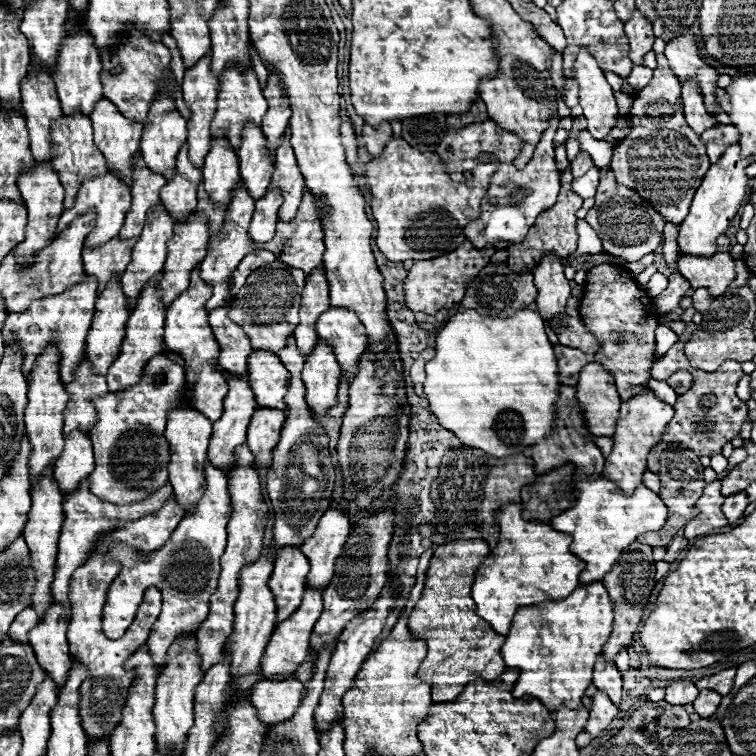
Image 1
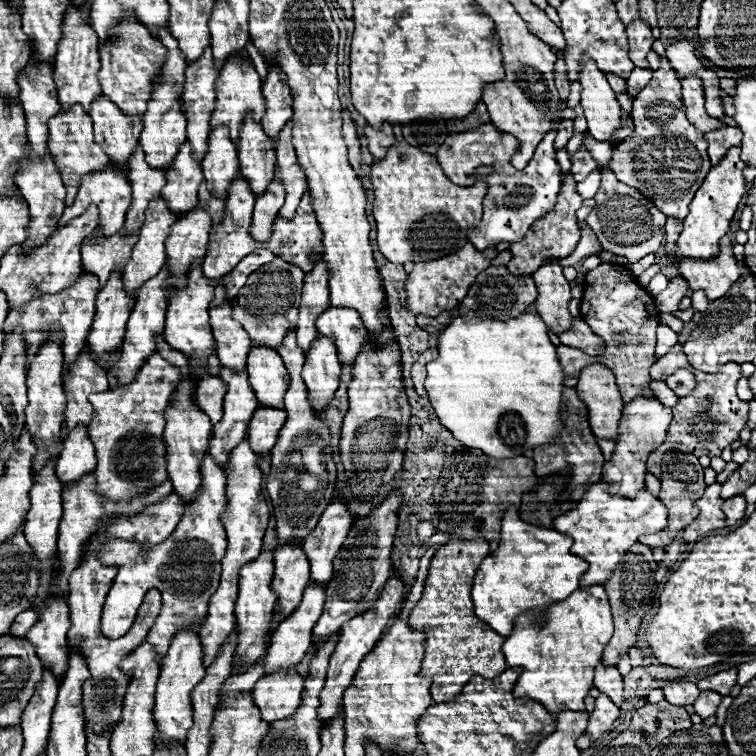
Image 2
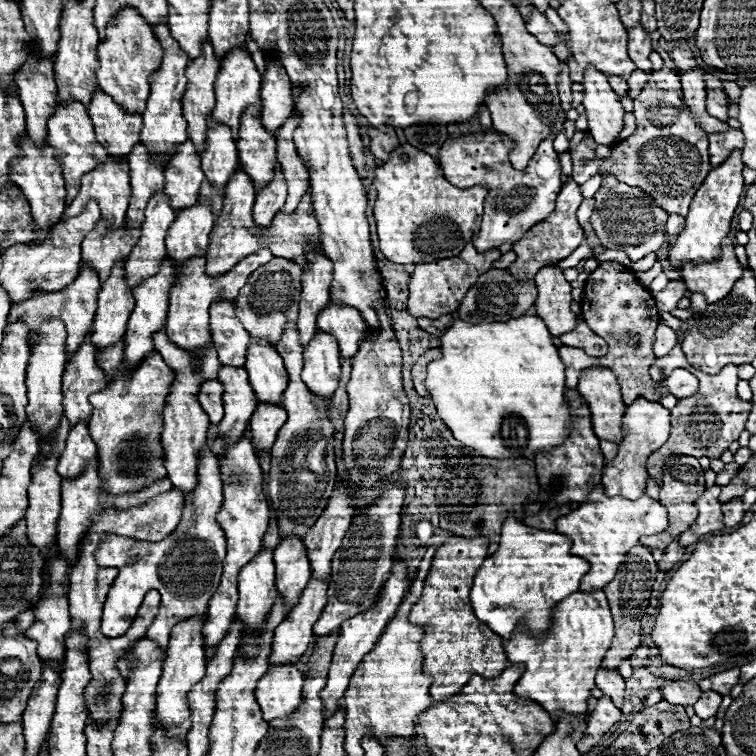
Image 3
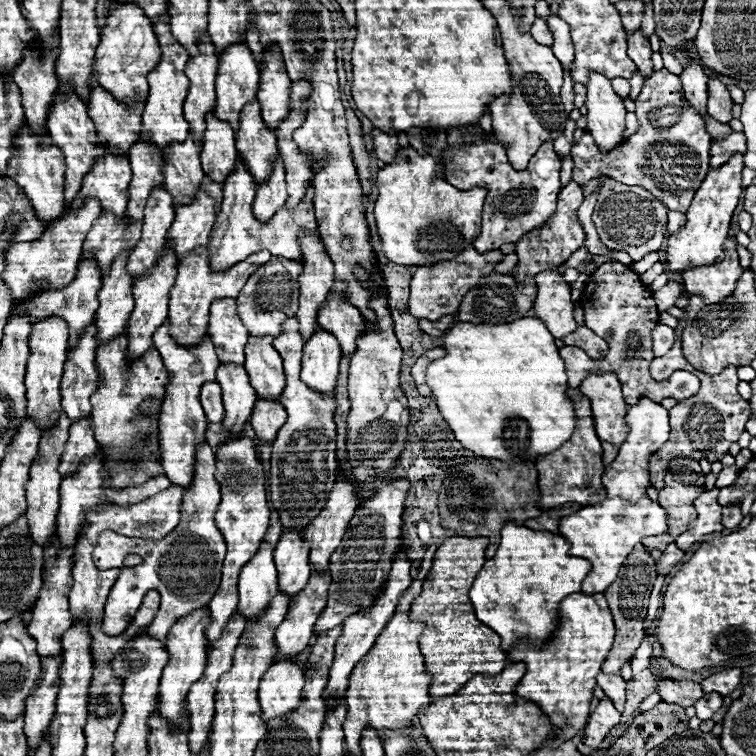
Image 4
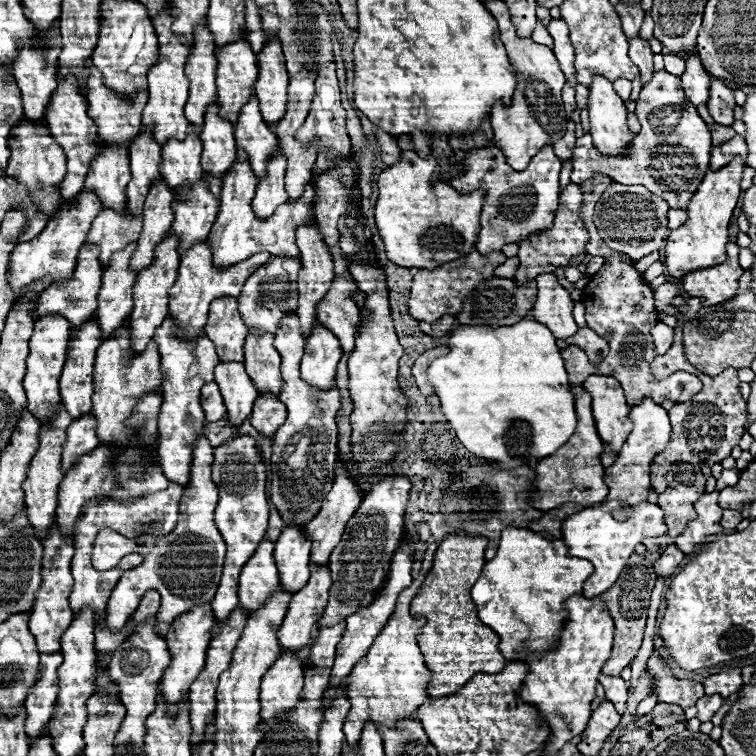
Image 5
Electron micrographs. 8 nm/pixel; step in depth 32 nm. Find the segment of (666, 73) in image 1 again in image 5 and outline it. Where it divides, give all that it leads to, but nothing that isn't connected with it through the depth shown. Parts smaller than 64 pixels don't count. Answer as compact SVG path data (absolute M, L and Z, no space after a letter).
M660 70L654 72L652 80L642 88L640 98L636 102L636 116L642 124L640 132L632 138L632 144L628 146L624 156L588 156L588 136L582 136L576 140L576 146L572 150L572 164L574 174L572 180L576 182L578 172L578 184L582 180L588 180L592 174L608 174L612 180L620 184L642 184L652 194L664 198L670 208L674 210L686 210L688 200L700 186L700 180L704 178L708 170L710 160L710 132L706 122L698 116L696 108L688 104L684 90L680 86L680 78Z

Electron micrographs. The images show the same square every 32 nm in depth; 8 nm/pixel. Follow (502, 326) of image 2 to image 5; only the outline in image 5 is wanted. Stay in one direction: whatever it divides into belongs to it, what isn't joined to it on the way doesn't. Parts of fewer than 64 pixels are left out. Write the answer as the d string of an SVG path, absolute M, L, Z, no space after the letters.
M528 318L500 328L458 324L448 334L446 346L450 352L432 360L428 366L428 382L434 386L434 394L440 398L442 414L454 428L456 438L464 444L464 448L504 466L536 466L536 460L550 456L556 448L560 448L560 444L564 444L564 440L568 440L568 436L572 436L576 428L574 400L564 360L554 340L556 338L544 324Z

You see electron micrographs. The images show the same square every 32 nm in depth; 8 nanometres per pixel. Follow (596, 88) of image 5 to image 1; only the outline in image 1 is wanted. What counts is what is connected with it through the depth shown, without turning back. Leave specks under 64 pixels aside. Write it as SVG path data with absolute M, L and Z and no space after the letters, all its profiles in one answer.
M580 48L572 74L574 82L580 86L578 104L584 108L588 130L596 140L604 140L604 136L610 132L618 118L612 88L586 48Z

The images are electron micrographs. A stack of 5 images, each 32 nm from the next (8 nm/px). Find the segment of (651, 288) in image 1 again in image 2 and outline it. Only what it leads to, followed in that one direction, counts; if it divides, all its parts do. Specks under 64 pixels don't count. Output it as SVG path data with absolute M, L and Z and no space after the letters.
M656 274L648 284L648 292L650 296L658 296L666 286L668 286L668 278L664 274Z

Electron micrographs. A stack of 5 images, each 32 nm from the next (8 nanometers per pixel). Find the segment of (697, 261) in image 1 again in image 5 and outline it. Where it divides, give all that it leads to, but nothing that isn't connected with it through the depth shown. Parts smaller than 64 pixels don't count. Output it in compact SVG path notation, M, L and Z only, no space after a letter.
M728 242L726 254L728 254L726 262L710 268L692 270L682 280L684 290L690 296L698 296L704 306L720 304L736 296L738 278L744 274L744 270L738 264L738 244Z

